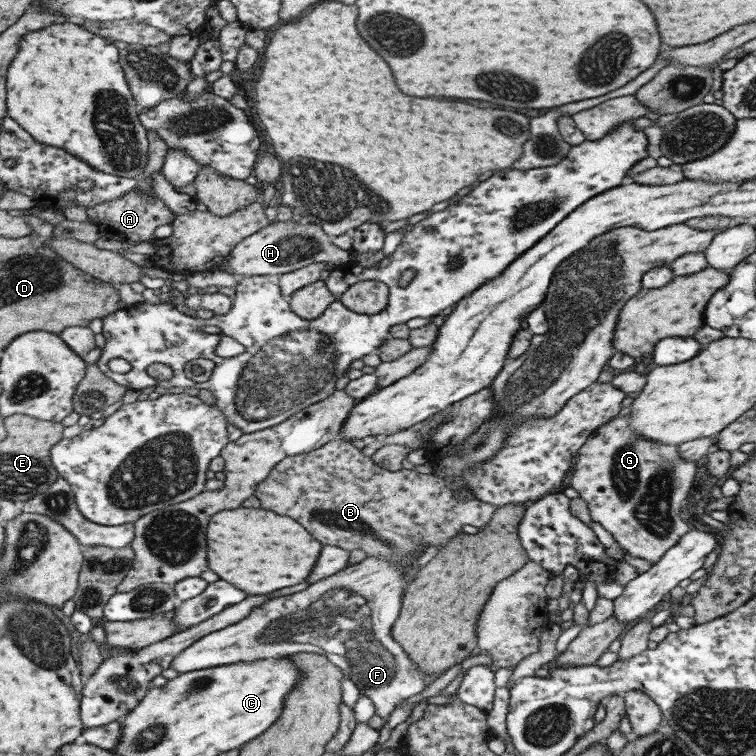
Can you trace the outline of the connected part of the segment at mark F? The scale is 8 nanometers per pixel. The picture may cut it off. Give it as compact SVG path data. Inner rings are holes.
M429 545L413 561L389 561L379 555L366 557L311 584L303 592L270 599L232 626L199 638L175 655L169 666L181 674L239 661L318 653L351 679L359 694L371 699L375 715L386 720L397 704L424 690L432 679L419 672L413 660L390 638L390 629L401 609L402 588L411 581L411 568L427 564L437 550L439 546ZM283 642L311 644L319 650L289 650Z

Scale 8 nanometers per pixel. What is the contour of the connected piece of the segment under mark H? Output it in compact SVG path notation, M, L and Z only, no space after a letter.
M289 221L267 222L267 225L256 234L243 238L225 256L217 270L227 274L245 274L245 276L280 276L293 272L313 262L327 262L341 265L354 261L351 251L345 251L331 243L318 225L298 224Z

